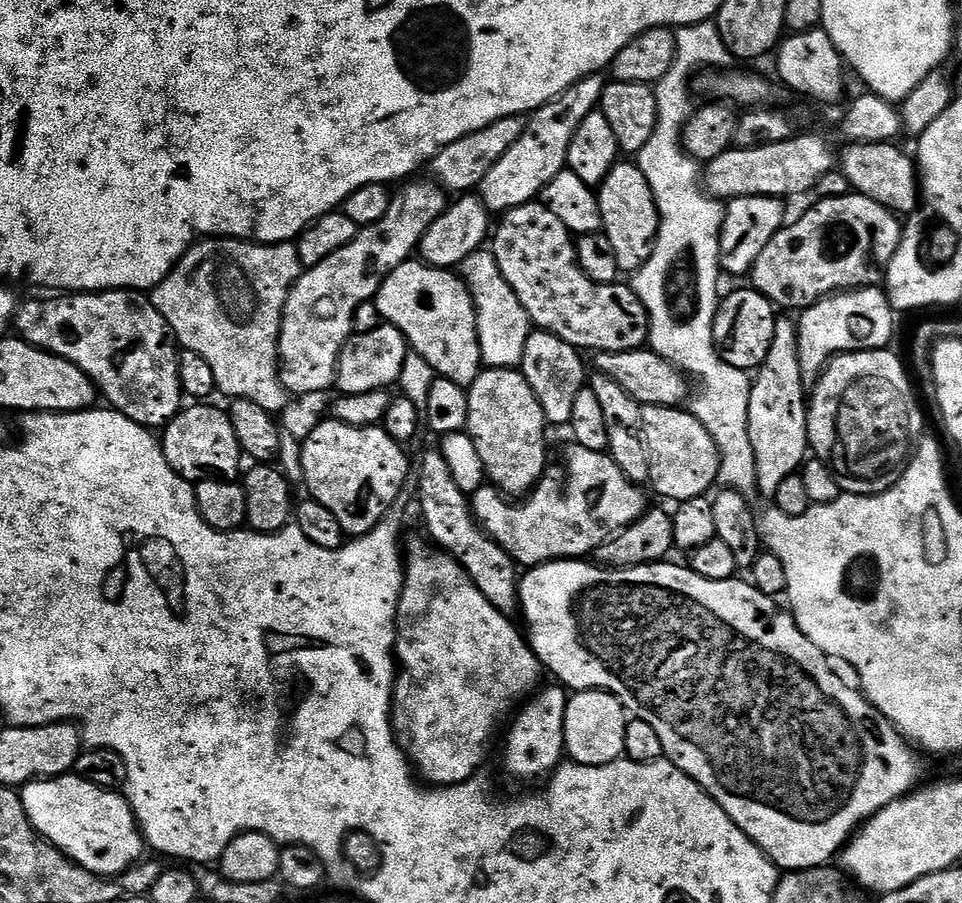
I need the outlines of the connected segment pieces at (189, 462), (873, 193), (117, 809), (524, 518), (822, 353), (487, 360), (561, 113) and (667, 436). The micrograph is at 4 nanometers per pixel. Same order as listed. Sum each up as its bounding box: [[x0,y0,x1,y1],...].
[[162,402,242,481],[838,143,921,214],[20,774,145,878],[471,442,649,569],[796,287,897,385],[462,250,530,369],[479,75,606,214],[642,406,720,502]]

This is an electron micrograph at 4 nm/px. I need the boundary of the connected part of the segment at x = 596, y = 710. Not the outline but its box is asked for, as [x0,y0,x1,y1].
[564,692,629,766]

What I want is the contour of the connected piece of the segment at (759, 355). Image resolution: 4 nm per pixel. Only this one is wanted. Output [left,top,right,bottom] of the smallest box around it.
[714,286,778,370]

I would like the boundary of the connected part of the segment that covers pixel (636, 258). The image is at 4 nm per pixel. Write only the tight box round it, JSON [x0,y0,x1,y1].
[598,162,660,274]

